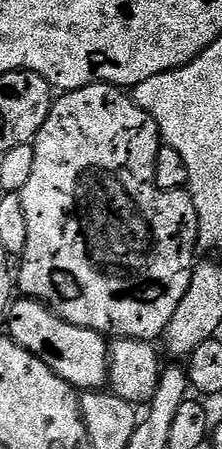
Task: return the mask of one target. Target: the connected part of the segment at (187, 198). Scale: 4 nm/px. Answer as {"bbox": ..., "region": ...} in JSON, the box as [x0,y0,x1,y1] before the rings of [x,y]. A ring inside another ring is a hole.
{"bbox":[17,84,199,342],"region":[[[86,84],[72,92],[63,92],[52,103],[51,113],[35,135],[33,147],[33,171],[29,182],[25,182],[19,193],[21,206],[25,206],[25,222],[29,222],[29,238],[25,238],[25,250],[17,264],[17,288],[24,297],[40,300],[51,311],[63,320],[73,322],[73,326],[85,326],[89,330],[97,330],[108,338],[133,338],[155,342],[162,337],[169,326],[169,318],[177,314],[177,306],[181,306],[181,298],[189,290],[189,282],[193,278],[193,270],[197,263],[197,245],[199,243],[199,223],[197,222],[197,206],[193,206],[190,191],[182,188],[165,190],[159,188],[155,181],[155,163],[161,147],[161,129],[148,112],[141,110],[137,102],[124,89],[114,84]]]}

